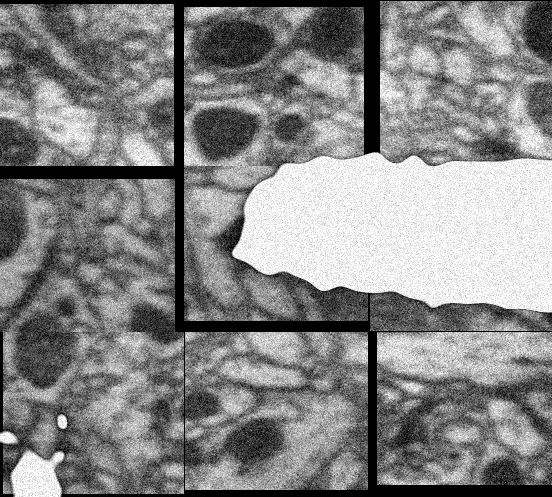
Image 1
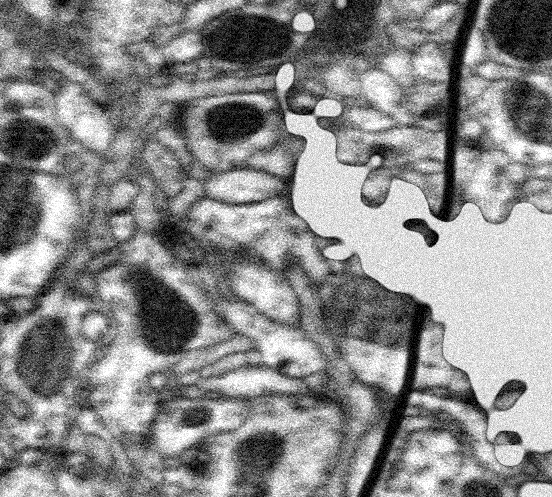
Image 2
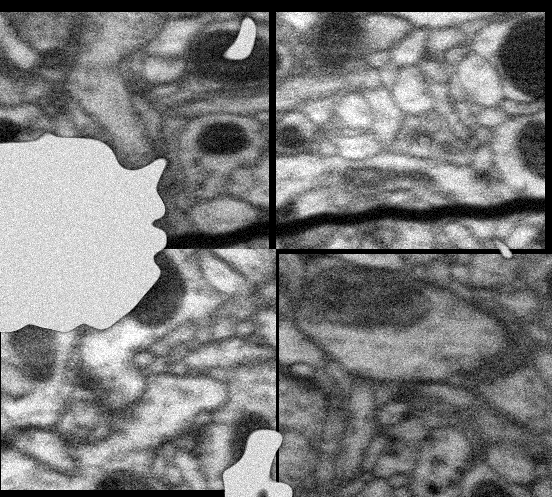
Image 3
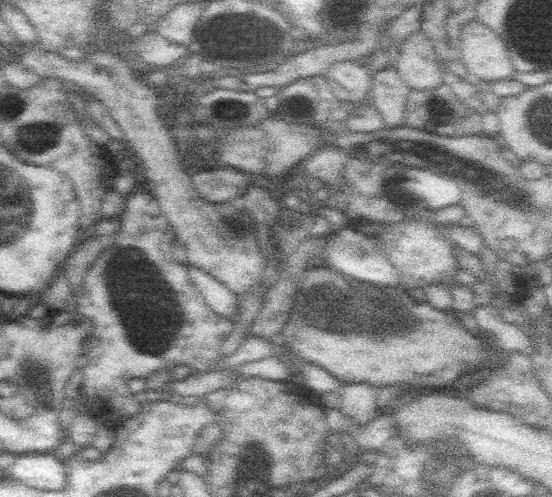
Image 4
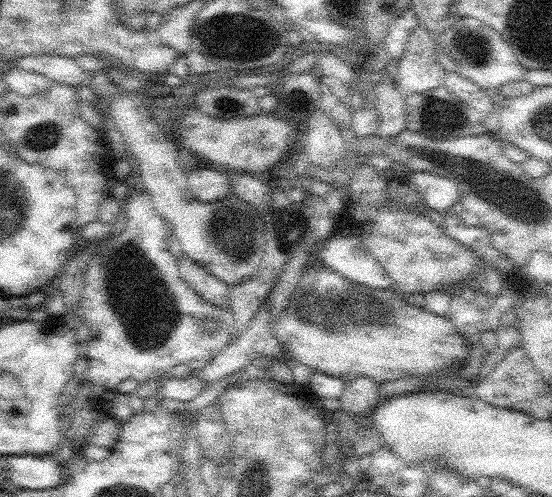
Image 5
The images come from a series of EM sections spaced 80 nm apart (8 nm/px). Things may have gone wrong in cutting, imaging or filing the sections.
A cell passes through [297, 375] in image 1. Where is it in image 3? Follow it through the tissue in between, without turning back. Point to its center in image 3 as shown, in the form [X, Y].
[229, 354]

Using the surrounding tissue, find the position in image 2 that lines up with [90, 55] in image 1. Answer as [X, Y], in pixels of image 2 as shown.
[107, 53]

